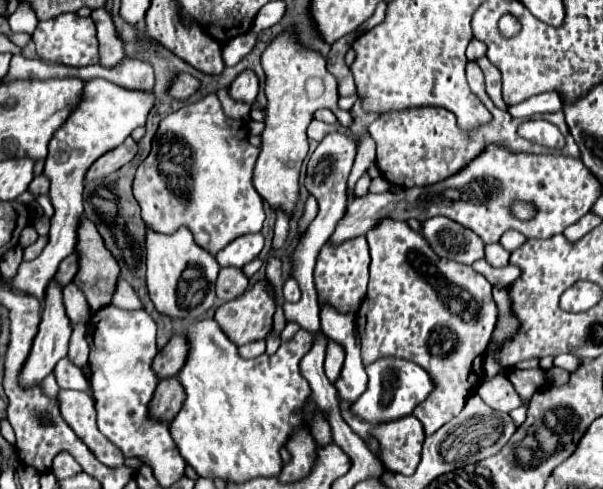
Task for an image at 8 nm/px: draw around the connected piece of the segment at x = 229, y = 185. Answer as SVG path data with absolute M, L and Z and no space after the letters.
M216 93L184 105L160 121L152 141L152 163L140 163L134 177L134 197L142 209L142 219L158 233L174 233L180 225L190 227L196 243L216 255L222 247L246 233L258 233L264 223L264 203L252 185L252 171L260 149L248 143L248 127L228 119Z

